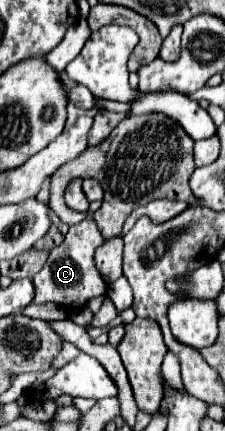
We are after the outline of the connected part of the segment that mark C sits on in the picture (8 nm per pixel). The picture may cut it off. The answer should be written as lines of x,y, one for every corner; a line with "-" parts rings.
84,218
80,224
70,226
64,242
60,246
52,248
44,268
32,278
32,282
34,282
34,304
56,302
62,308
80,310
86,306
86,302
90,298
106,294
108,284
102,280
102,276
94,264
94,252
102,244
104,244
104,238
98,232
98,226
92,218

